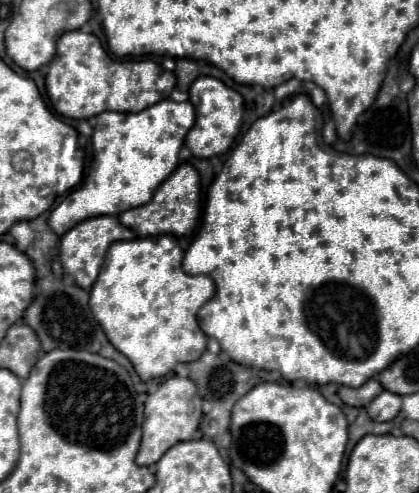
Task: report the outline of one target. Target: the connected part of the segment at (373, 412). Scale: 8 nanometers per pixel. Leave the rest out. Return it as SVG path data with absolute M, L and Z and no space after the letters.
M382 391L376 399L372 399L372 403L366 407L368 417L372 421L384 423L384 421L392 421L402 409L402 397L400 395L392 395L390 391Z

